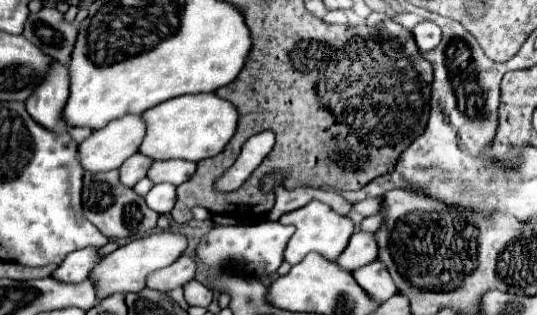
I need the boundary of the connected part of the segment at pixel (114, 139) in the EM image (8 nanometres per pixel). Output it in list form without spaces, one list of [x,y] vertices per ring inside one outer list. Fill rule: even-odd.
[[[127,115],[95,129],[77,147],[79,165],[89,173],[119,169],[119,165],[137,153],[143,141],[141,115]]]

